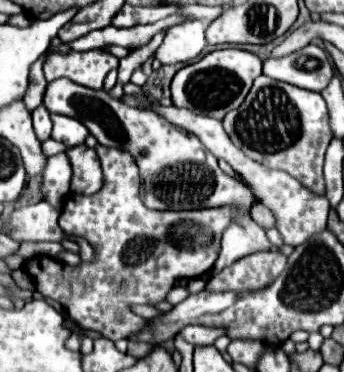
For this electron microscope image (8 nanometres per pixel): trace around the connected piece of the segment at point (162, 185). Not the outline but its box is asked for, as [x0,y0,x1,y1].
[44,79,278,275]

